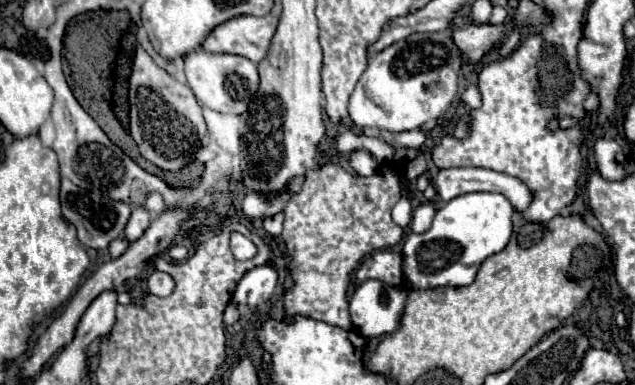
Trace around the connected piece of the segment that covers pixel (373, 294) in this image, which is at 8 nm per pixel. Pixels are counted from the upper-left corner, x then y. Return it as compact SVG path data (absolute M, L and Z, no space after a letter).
M365 280L365 282L361 282L355 288L355 294L351 296L351 302L349 302L353 330L359 336L365 336L365 338L391 334L391 332L399 330L401 314L405 310L405 302L407 302L407 294L409 294L409 290L405 286L391 286L391 284L385 284L381 280Z

